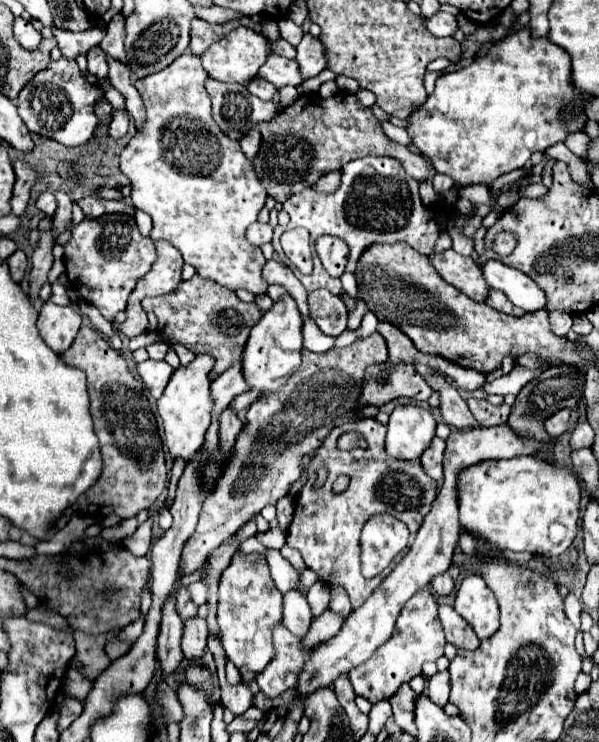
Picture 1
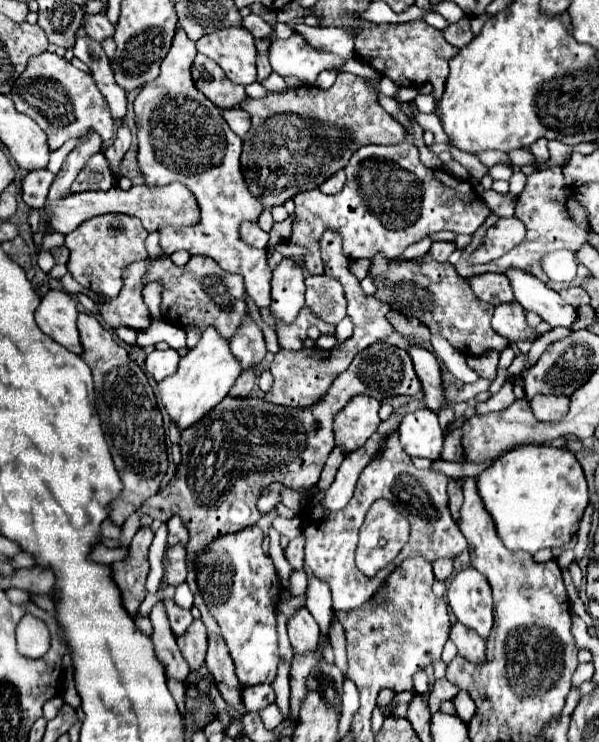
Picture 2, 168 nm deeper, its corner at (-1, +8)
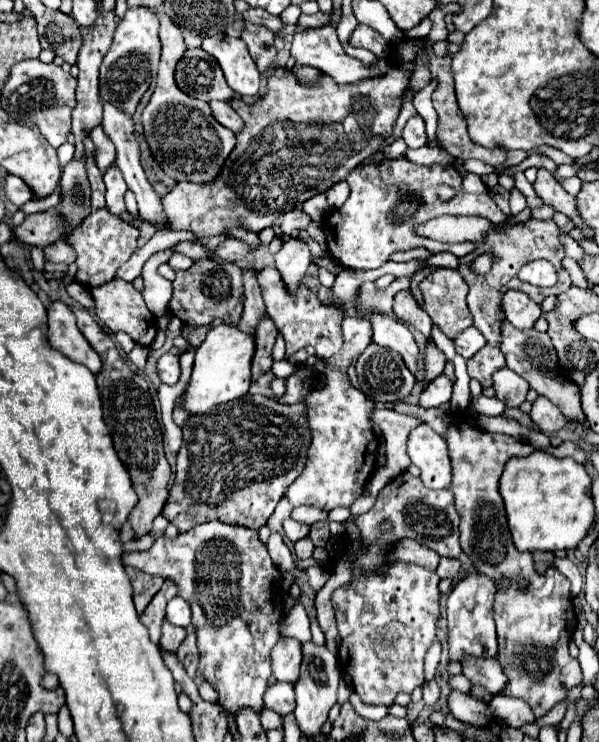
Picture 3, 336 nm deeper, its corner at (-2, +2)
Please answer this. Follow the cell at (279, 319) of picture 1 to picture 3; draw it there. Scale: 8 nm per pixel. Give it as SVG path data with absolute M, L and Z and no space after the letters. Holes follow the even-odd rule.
M288 238L282 244L280 252L274 256L274 260L276 260L276 270L280 272L286 290L290 294L296 294L310 262L312 262L308 246L298 238Z

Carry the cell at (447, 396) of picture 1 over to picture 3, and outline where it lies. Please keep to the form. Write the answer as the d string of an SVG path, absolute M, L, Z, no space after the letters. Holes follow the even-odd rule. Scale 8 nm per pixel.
M372 314L372 328L374 328L374 336L372 340L378 346L390 348L394 352L398 352L408 370L412 374L418 374L418 360L420 360L420 348L412 336L412 332L398 320L394 320L392 316L384 316L384 314Z

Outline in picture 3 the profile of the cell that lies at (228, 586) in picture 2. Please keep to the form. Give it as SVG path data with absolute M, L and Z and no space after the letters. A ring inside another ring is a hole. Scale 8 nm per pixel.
M206 522L196 528L178 534L176 538L160 536L154 540L150 550L122 554L122 564L138 568L148 574L172 578L184 600L192 606L192 624L196 626L198 648L200 648L200 670L214 684L220 696L220 704L236 714L242 706L250 706L256 712L262 710L262 696L268 686L276 682L272 674L270 652L280 640L282 620L282 572L274 566L266 546L260 542L258 532L244 526L230 526L222 522Z

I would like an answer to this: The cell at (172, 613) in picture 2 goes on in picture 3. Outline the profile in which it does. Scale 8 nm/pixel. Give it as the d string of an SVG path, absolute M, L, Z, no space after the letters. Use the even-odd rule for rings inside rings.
M164 620L164 624L162 624L162 638L160 638L160 646L164 650L176 652L176 648L182 644L184 638L186 638L186 628L174 626L168 620Z

